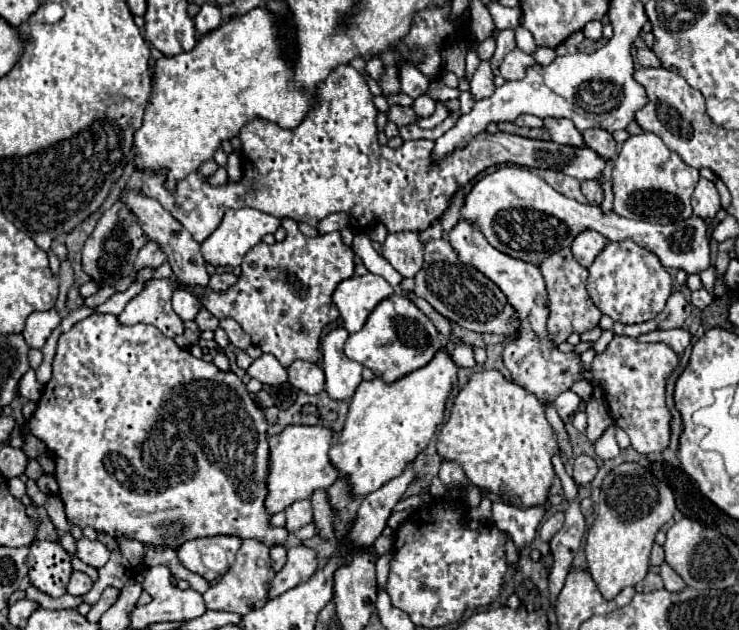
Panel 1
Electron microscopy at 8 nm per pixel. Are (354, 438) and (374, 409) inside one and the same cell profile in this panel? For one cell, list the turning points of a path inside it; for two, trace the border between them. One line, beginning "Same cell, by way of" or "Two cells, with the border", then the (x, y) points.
Same cell, by way of (371, 429)

